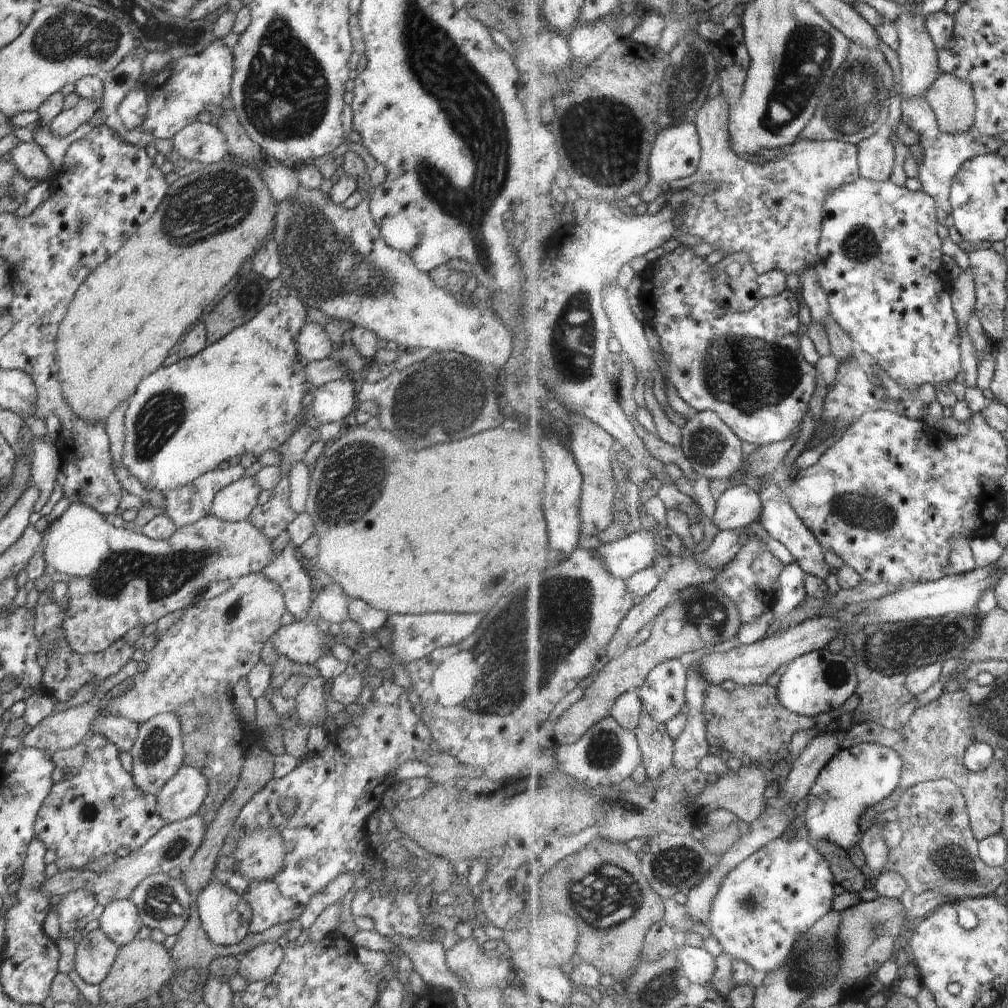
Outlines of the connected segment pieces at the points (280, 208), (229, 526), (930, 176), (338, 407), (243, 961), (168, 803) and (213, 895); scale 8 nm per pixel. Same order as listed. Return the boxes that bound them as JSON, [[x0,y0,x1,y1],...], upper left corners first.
[[272,185,514,375],[41,503,280,655],[902,96,1005,228],[308,377,358,424],[237,943,284,983],[156,764,207,824],[196,878,251,944]]

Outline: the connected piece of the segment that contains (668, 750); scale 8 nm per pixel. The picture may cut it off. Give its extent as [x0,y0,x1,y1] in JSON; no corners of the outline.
[636,713,675,780]

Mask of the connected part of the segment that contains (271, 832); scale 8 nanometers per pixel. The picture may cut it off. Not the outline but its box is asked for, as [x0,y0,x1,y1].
[234,829,286,881]

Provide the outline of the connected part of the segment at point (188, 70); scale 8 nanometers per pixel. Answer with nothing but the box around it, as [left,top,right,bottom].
[122,39,233,148]

